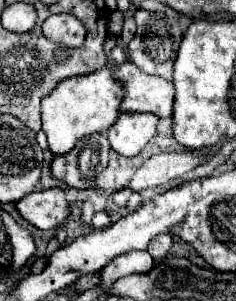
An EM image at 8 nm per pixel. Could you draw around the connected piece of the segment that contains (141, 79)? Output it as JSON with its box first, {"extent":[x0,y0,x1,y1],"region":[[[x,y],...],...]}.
{"extent":[112,60,172,118],"region":[[[130,60],[124,64],[112,64],[112,78],[124,88],[120,112],[152,112],[160,118],[168,118],[172,114],[172,82],[144,74]]]}

